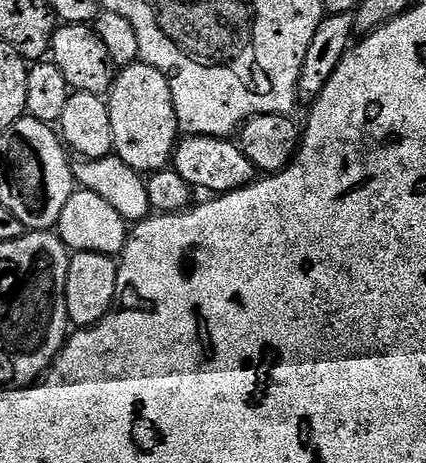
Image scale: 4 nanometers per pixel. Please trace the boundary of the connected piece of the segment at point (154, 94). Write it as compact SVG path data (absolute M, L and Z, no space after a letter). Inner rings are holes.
M135 61L125 66L112 79L112 88L106 95L110 128L113 130L115 157L120 158L139 174L151 176L173 161L178 135L181 133L172 107L168 78L150 64Z

